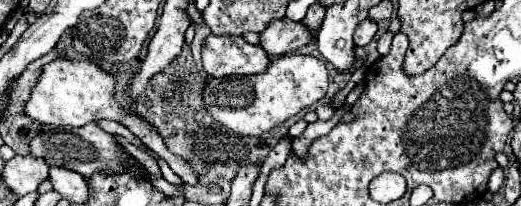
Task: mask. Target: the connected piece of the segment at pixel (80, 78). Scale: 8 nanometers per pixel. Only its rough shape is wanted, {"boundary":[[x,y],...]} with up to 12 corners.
{"boundary":[[90,60],[44,64],[24,104],[42,124],[128,126],[190,186],[198,176],[160,134],[114,102]]}

